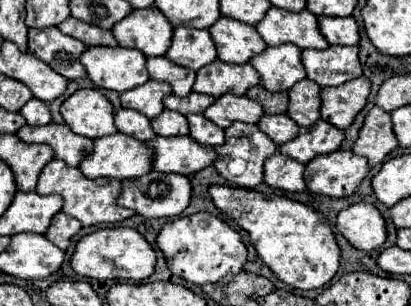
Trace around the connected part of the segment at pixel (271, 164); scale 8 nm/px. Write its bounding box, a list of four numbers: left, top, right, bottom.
[264,153,306,191]

